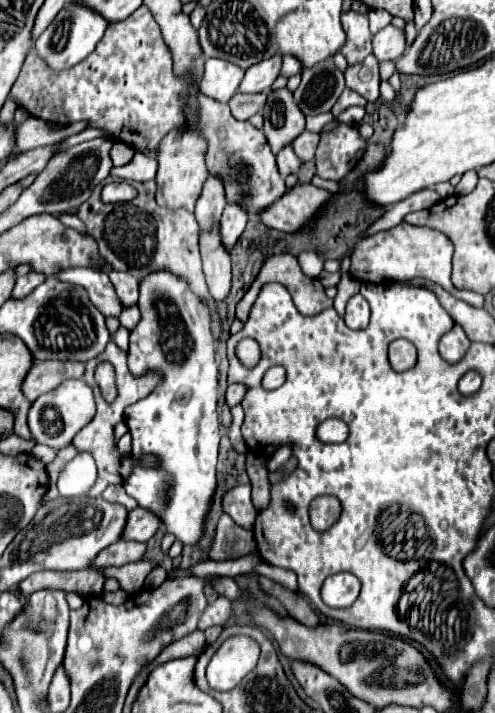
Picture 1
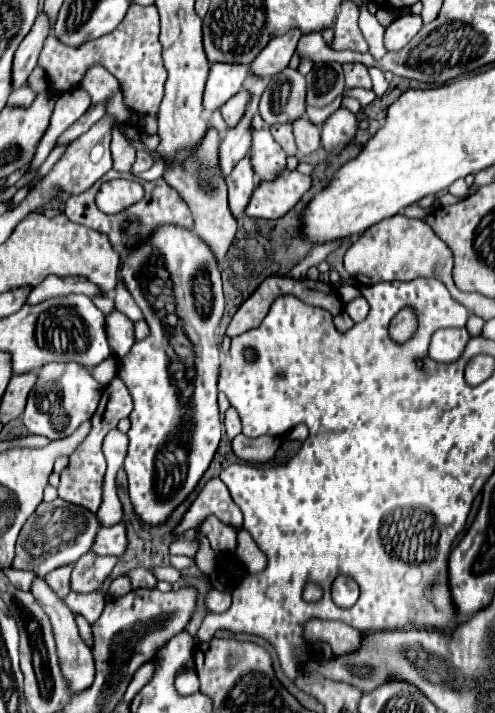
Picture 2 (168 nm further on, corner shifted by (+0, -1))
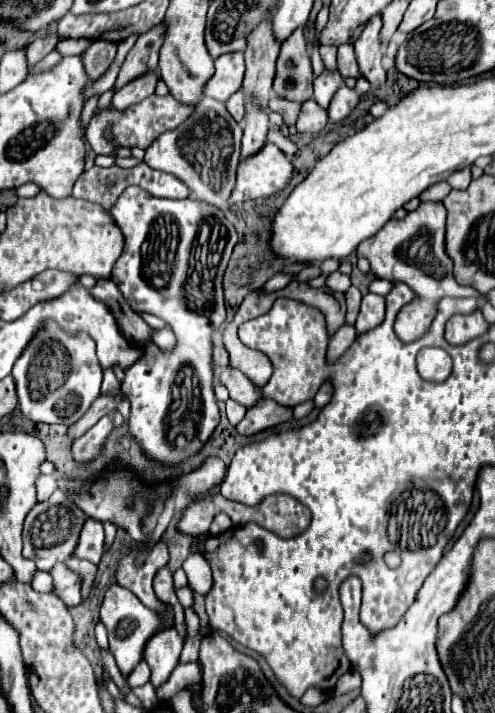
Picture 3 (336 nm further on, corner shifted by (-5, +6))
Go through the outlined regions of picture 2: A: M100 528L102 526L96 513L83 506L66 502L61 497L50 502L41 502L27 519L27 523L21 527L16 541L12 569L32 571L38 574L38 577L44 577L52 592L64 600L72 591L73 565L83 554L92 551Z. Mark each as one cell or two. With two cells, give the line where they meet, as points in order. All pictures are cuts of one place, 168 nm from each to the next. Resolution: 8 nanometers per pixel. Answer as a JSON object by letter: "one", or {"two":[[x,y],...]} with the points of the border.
{"A":{"two":[[72,565],[59,566],[43,576]]}}

